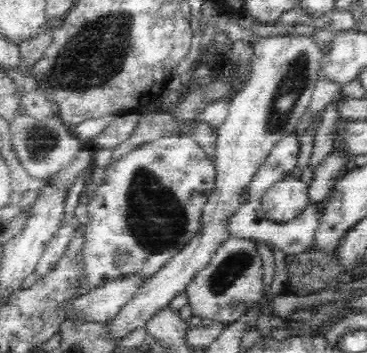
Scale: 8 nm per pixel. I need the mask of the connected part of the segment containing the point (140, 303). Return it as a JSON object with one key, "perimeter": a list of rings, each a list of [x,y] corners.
{"perimeter":[[[213,16],[211,24],[218,27],[218,30],[224,28],[227,30],[229,40],[235,38],[250,41],[256,50],[255,70],[249,79],[249,84],[235,97],[231,97],[228,107],[229,112],[227,118],[217,133],[216,139],[216,156],[215,165],[215,186],[209,192],[205,204],[201,206],[201,214],[199,214],[199,224],[197,230],[187,238],[187,242],[181,246],[169,260],[152,274],[150,281],[135,295],[135,298],[125,305],[121,312],[114,318],[112,328],[116,334],[129,333],[137,326],[143,325],[143,320],[157,308],[165,306],[168,302],[183,291],[183,288],[193,280],[193,276],[202,268],[207,266],[209,259],[215,254],[219,246],[225,242],[231,234],[229,234],[229,224],[231,218],[237,214],[240,206],[241,193],[246,190],[252,176],[262,164],[269,152],[274,148],[275,144],[289,135],[290,127],[293,126],[293,119],[301,114],[301,110],[309,104],[312,99],[313,91],[316,87],[318,76],[322,70],[322,60],[325,56],[324,48],[318,43],[316,33],[311,34],[283,34],[277,36],[257,36],[253,29],[239,27],[237,24],[228,22],[228,17],[222,17],[217,21],[218,16]]]}

